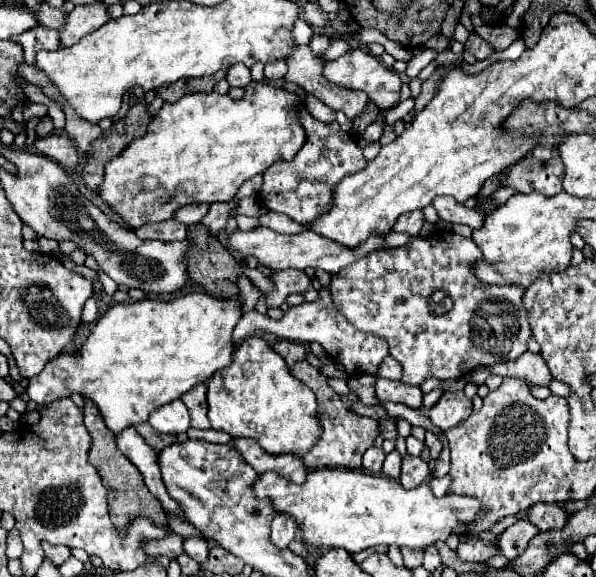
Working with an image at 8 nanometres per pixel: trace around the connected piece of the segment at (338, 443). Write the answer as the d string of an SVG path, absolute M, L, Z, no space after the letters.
M298 370L298 378L302 380L318 398L318 410L320 410L320 422L322 422L322 436L316 442L316 446L302 458L304 464L314 470L314 468L330 468L330 466L340 466L340 468L350 468L350 470L358 470L362 466L362 454L374 444L374 440L378 438L378 422L374 418L364 418L364 416L356 416L352 410L348 410L346 406L342 406L340 396L330 388L328 380L310 380L308 370Z

